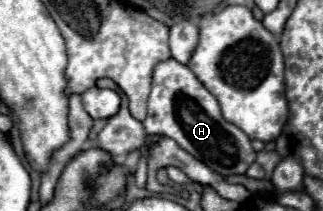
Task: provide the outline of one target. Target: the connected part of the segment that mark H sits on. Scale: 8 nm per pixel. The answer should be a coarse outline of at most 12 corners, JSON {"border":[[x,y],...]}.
{"border":[[172,57],[154,67],[148,135],[170,135],[224,177],[256,159],[248,135]]}

